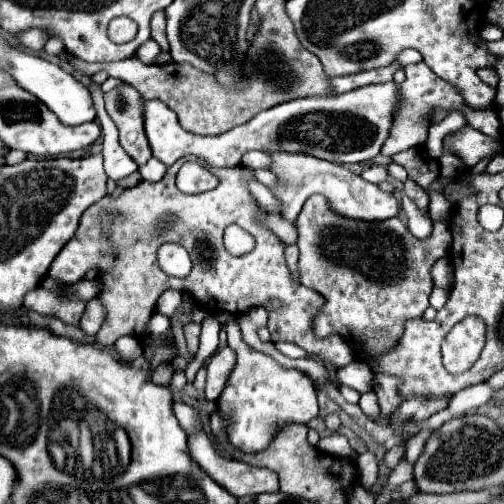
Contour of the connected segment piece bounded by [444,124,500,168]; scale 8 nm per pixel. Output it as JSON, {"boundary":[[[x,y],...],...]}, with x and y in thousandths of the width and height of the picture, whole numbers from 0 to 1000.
{"boundary":[[[925,246],[921,254],[889,266],[881,274],[881,290],[889,302],[909,310],[929,333],[937,333],[956,313],[984,302],[992,294],[992,282],[956,266],[952,258],[940,258],[933,246]]]}

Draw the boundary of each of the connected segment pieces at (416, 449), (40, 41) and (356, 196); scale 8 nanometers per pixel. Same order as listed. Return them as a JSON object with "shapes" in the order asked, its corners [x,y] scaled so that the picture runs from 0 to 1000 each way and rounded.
{"shapes":[[[[841,853],[841,857],[833,857],[833,861],[825,861],[825,865],[817,865],[817,869],[810,873],[806,913],[825,917],[825,909],[833,905],[833,897],[837,897],[837,889],[841,889],[841,877],[849,873],[849,865],[853,865],[853,861],[857,861],[857,853]]],[[[63,56],[56,63],[44,63],[44,67],[32,67],[40,87],[48,87],[52,95],[67,99],[67,103],[83,103],[87,99],[87,87],[95,79],[95,67],[91,63],[79,63],[75,56]]],[[[528,298],[528,306],[540,317],[536,337],[552,353],[552,369],[540,373],[540,385],[560,403],[556,425],[569,437],[583,440],[603,401],[625,383],[643,385],[655,397],[663,421],[675,421],[702,437],[730,437],[730,440],[766,437],[790,429],[794,421],[782,385],[758,381],[746,365],[726,361],[722,353],[714,353],[710,345],[667,321],[635,317],[615,306],[575,306],[575,302],[536,302],[536,298]]]]}

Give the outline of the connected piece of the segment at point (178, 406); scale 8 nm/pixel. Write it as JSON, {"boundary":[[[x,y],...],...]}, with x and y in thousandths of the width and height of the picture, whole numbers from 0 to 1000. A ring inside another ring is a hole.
{"boundary":[[[343,798],[341,813],[357,837],[357,845],[373,857],[381,857],[381,841],[389,841],[389,825],[393,825],[393,813],[381,810],[381,806],[369,806],[365,798]]]}

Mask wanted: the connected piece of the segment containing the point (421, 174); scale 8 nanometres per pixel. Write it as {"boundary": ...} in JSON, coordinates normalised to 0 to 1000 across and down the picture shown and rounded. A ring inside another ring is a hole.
{"boundary":[[[837,290],[802,298],[802,302],[786,306],[786,310],[778,310],[778,317],[786,325],[802,329],[806,341],[810,341],[810,353],[821,357],[825,365],[833,365],[837,373],[849,373],[873,349],[869,321],[857,317]]]}

